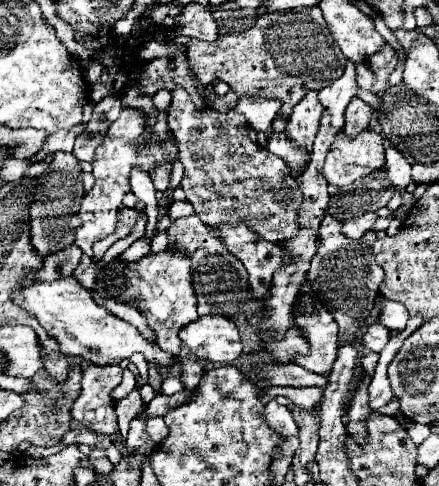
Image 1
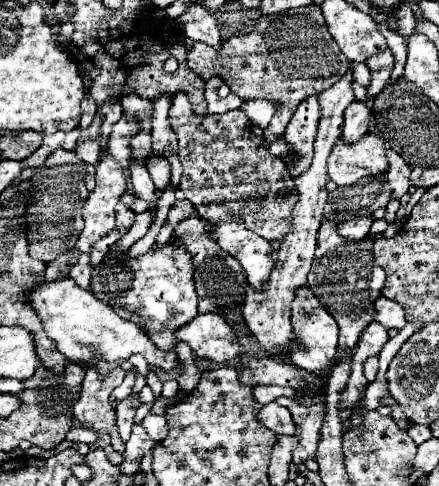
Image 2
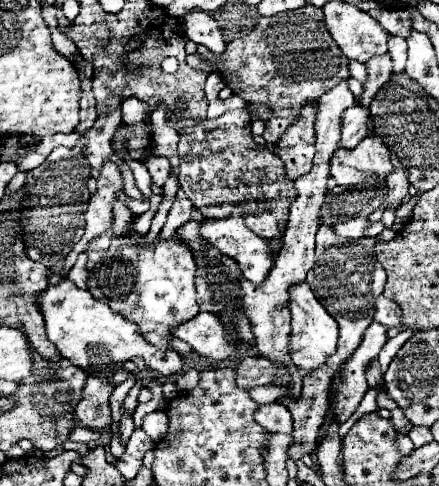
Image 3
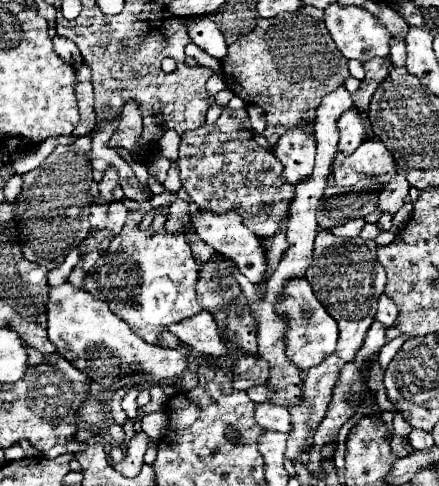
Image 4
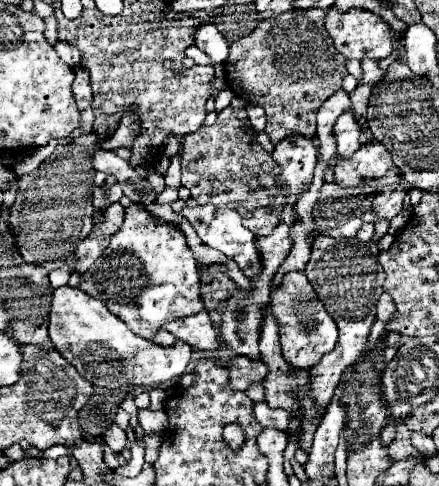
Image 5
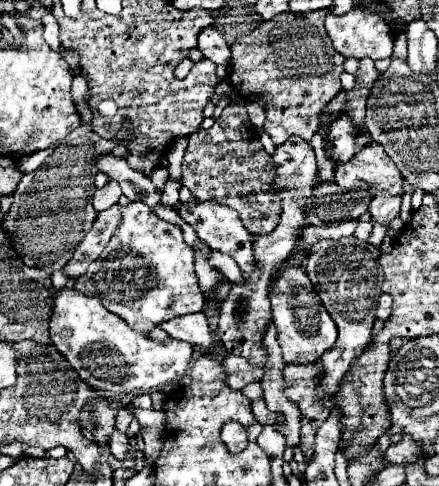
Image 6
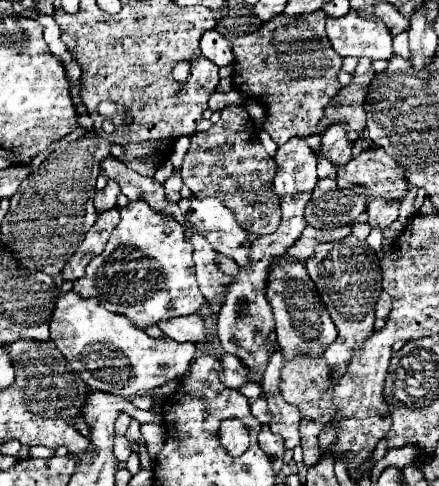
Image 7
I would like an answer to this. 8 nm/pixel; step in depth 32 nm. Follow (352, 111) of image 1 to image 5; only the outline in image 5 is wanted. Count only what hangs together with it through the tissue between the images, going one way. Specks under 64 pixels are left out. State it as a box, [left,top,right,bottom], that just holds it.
[334,112,362,158]

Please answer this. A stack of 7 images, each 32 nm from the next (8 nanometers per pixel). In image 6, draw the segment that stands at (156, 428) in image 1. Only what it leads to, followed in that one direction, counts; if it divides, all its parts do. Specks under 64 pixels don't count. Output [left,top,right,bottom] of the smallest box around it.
[134,408,166,430]

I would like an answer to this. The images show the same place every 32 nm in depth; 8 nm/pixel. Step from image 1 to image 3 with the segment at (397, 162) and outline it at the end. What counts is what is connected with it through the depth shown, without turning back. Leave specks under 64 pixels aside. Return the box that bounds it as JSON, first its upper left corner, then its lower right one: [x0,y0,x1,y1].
[384,154,410,208]

